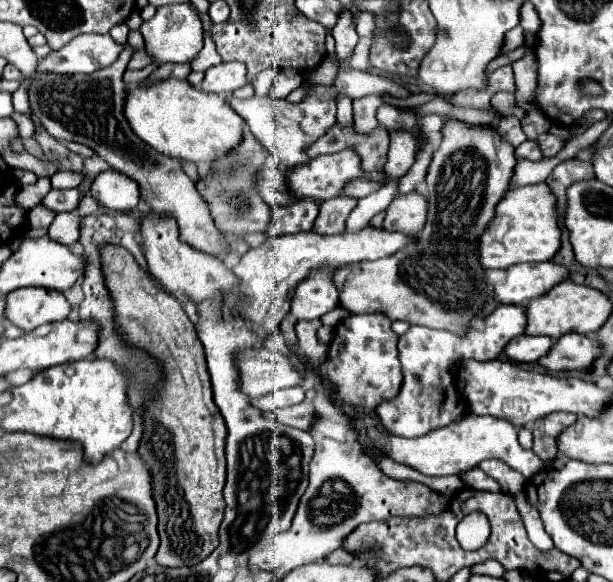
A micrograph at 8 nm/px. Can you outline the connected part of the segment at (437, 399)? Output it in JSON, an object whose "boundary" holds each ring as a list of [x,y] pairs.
{"boundary":[[[497,306],[487,318],[485,318],[485,326],[483,330],[477,328],[467,328],[465,334],[455,334],[449,330],[433,330],[433,328],[425,328],[425,326],[411,326],[409,332],[405,332],[399,338],[399,358],[401,358],[401,368],[403,368],[403,384],[399,388],[399,394],[393,400],[383,400],[377,406],[377,414],[383,422],[385,428],[389,428],[391,434],[395,436],[403,436],[403,438],[419,438],[429,434],[435,428],[441,428],[445,424],[451,424],[453,420],[461,418],[467,414],[467,404],[463,400],[463,396],[457,390],[457,382],[455,382],[455,370],[457,364],[461,364],[461,360],[477,360],[477,362],[487,362],[493,360],[501,354],[503,346],[515,338],[521,336],[525,330],[525,308],[523,306]]]}

